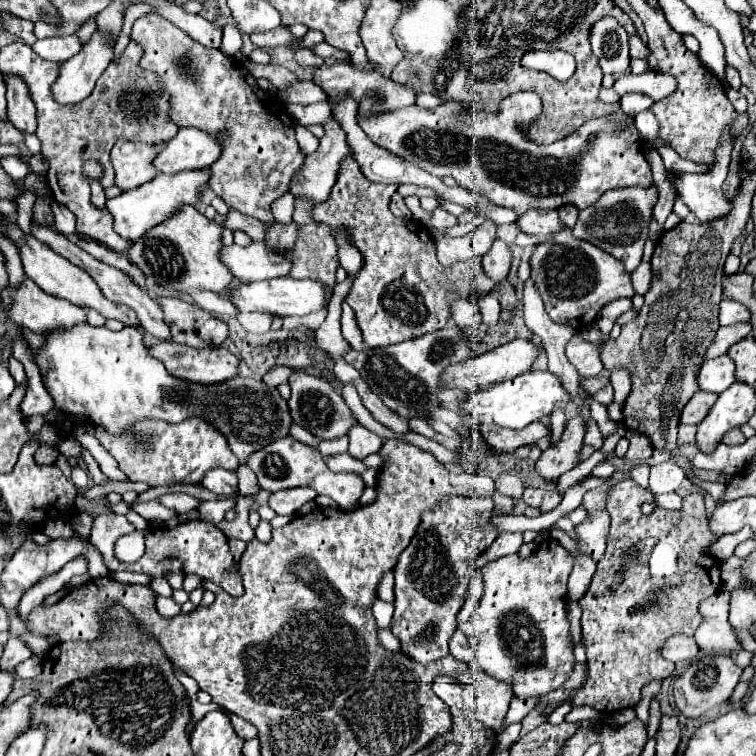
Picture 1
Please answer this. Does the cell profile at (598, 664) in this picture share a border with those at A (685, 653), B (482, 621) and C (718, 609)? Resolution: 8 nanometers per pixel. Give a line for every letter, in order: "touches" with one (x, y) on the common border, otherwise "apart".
A: touches (663, 647)
B: touches (607, 535)
C: touches (700, 604)

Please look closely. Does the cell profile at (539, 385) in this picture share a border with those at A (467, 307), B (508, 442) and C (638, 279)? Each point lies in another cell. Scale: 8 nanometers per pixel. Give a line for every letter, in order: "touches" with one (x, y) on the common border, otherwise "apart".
A: apart
B: touches (507, 427)
C: apart

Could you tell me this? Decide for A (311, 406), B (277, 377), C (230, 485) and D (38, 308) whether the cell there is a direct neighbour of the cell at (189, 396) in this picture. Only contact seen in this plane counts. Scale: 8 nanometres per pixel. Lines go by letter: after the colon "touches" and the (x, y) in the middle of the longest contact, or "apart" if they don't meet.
A: touches (289, 410)
B: touches (268, 385)
C: touches (237, 481)
D: touches (66, 330)

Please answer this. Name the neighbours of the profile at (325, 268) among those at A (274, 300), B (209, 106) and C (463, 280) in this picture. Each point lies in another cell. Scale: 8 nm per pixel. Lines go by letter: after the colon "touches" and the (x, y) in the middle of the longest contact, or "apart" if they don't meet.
A: touches (312, 279)
B: touches (297, 233)
C: touches (319, 221)

